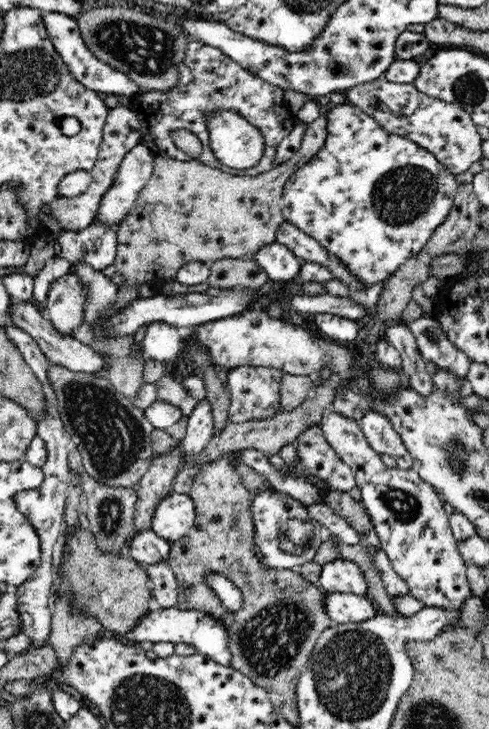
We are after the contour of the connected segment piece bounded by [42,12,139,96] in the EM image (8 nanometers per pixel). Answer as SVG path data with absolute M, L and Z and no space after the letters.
M46 12L42 16L44 25L49 34L49 40L53 42L55 50L68 66L72 76L81 82L90 91L103 94L116 94L131 96L139 92L138 85L126 76L123 72L113 70L107 64L102 63L86 46L85 40L81 37L81 32L77 21L61 12Z

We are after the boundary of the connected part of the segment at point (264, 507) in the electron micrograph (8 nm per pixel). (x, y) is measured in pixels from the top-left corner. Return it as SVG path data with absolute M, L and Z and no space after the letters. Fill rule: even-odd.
M266 486L264 490L260 490L258 494L252 496L251 511L253 514L253 523L255 526L254 543L256 543L257 550L261 559L261 563L265 564L268 568L275 568L276 570L293 569L297 570L302 564L312 562L316 550L304 551L300 555L285 553L280 550L279 538L280 532L285 529L288 520L298 518L298 520L308 520L317 529L320 529L320 524L308 515L307 506L294 500L290 495L274 491L270 486Z

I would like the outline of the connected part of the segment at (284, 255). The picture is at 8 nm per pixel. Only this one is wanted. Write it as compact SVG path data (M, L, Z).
M278 241L266 244L250 258L254 259L268 275L269 280L287 281L298 276L302 260Z

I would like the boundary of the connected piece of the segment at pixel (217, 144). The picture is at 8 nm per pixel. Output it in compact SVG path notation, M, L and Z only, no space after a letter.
M233 110L206 114L209 145L216 158L230 168L242 171L258 164L264 153L264 136Z

